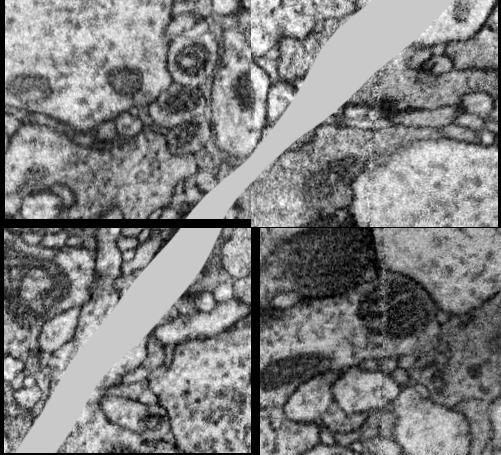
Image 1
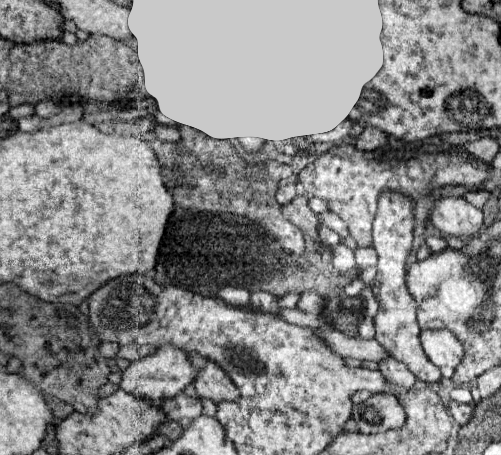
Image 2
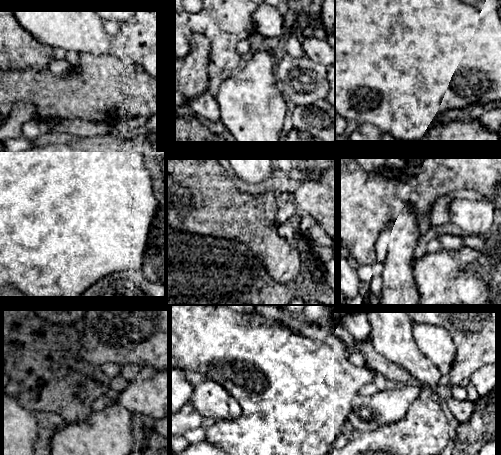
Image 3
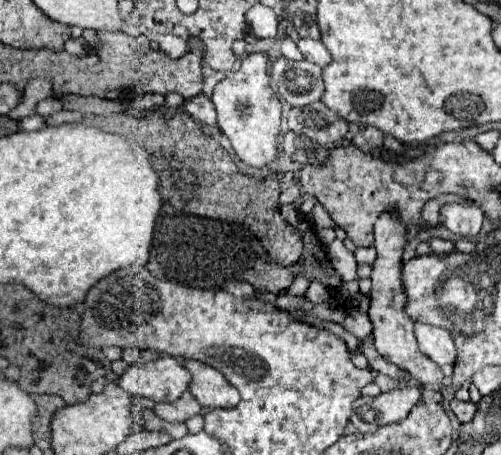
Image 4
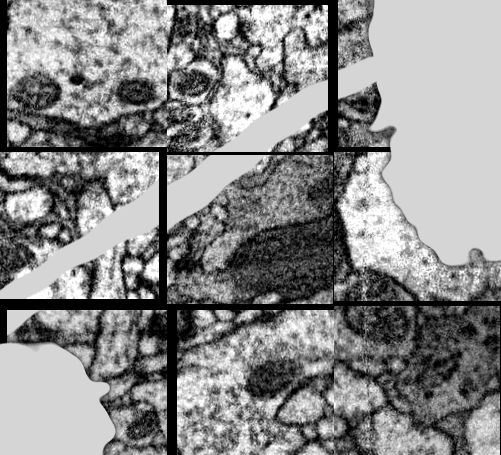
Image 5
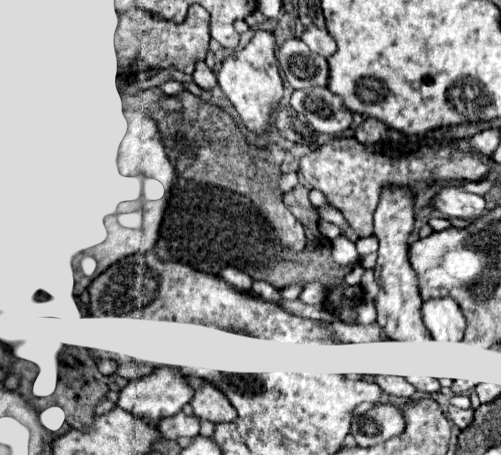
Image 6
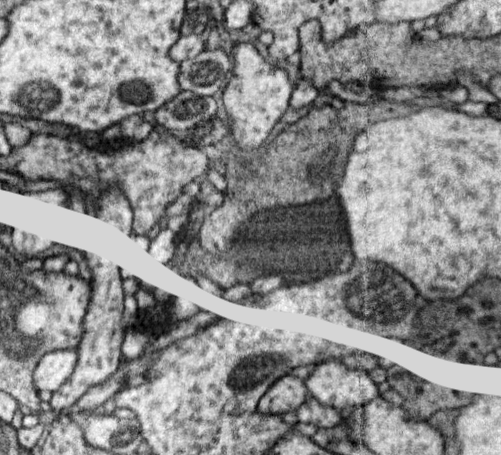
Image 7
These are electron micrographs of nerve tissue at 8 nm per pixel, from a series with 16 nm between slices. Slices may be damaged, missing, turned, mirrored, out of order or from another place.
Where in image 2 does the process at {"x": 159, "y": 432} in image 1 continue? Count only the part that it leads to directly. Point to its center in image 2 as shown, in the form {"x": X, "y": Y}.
{"x": 382, "y": 413}

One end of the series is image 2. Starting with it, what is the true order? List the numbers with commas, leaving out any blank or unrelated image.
2, 6, 5, 7, 3, 4, 1

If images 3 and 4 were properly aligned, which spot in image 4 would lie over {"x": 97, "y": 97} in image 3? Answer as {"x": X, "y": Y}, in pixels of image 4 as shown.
{"x": 112, "y": 75}

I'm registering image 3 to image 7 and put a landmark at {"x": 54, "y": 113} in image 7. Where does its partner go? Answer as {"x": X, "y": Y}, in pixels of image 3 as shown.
{"x": 454, "y": 99}

